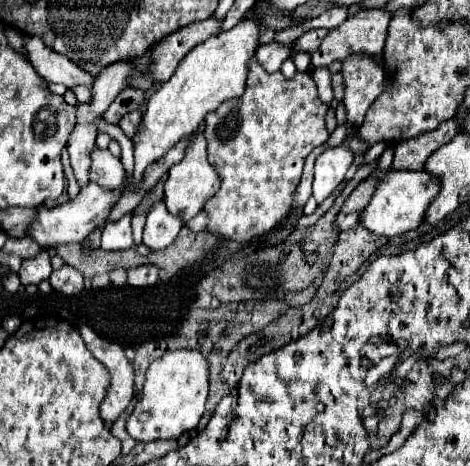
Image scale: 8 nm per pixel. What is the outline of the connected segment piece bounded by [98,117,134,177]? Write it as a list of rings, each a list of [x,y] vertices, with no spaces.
[[[100,117],[98,120],[98,133],[107,133],[110,136],[114,136],[114,139],[118,141],[121,146],[121,162],[126,171],[127,176],[132,176],[134,171],[133,165],[133,142],[127,138],[127,136],[123,133],[118,126],[108,126],[106,122],[104,122],[103,117]]]

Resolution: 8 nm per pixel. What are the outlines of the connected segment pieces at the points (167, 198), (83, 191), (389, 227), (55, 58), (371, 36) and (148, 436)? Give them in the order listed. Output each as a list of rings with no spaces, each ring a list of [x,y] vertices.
[[[198,130],[198,134],[200,134],[200,138],[196,138],[196,142],[192,142],[192,146],[188,146],[188,154],[184,154],[180,164],[176,164],[176,166],[172,166],[172,170],[168,170],[168,180],[164,182],[164,202],[166,202],[168,210],[172,214],[180,216],[184,222],[194,218],[202,210],[206,200],[220,186],[214,166],[206,160],[206,138],[204,138],[202,130]]]
[[[88,182],[88,186],[80,188],[80,194],[76,198],[72,198],[60,206],[54,206],[54,208],[38,206],[36,220],[30,224],[26,236],[30,236],[34,242],[38,242],[44,248],[58,246],[58,244],[70,244],[70,242],[82,242],[94,228],[104,224],[108,210],[112,208],[112,202],[116,202],[118,196],[120,196],[120,188],[104,190],[98,184]]]
[[[400,170],[398,174],[388,172],[378,182],[364,212],[360,212],[360,224],[372,234],[380,234],[386,238],[400,236],[408,230],[414,230],[424,222],[424,212],[430,206],[430,202],[436,198],[438,190],[440,184],[436,184],[436,180],[426,170],[416,170],[416,172]]]
[[[24,34],[24,52],[36,74],[40,74],[46,82],[60,82],[64,86],[92,86],[94,78],[80,70],[76,64],[68,62],[62,54],[48,50],[40,36],[26,36]]]
[[[376,8],[360,10],[358,14],[346,18],[340,26],[336,26],[328,32],[328,36],[322,40],[320,48],[312,54],[312,64],[316,68],[322,68],[322,66],[330,66],[330,62],[344,60],[348,54],[382,54],[390,20],[392,20],[392,16],[386,10],[376,10]]]
[[[176,350],[156,358],[148,370],[142,398],[126,420],[128,434],[138,442],[170,440],[198,426],[208,396],[208,362],[198,350]]]

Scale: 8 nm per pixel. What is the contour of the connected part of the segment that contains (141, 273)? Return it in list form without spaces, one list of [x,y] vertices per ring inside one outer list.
[[[136,266],[128,268],[126,284],[132,288],[146,288],[158,282],[158,268],[156,266]]]

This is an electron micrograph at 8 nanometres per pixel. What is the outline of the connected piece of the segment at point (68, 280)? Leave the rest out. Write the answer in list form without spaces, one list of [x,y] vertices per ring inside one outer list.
[[[64,264],[60,270],[54,270],[48,280],[50,280],[50,284],[56,292],[62,292],[66,296],[78,294],[84,286],[82,284],[82,274],[76,268],[68,266],[68,264]]]

